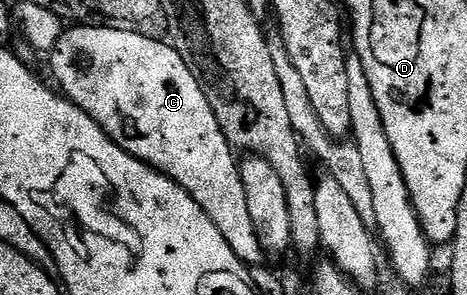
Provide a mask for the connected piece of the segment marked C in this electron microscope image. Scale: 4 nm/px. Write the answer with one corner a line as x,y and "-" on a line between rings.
88,25
69,26
50,53
52,75
60,82
59,90
72,104
84,110
126,153
168,175
186,189
186,193
202,205
210,221
218,225
218,233
226,237
226,245
234,249
245,265
263,264
266,252
258,241
258,233
254,233
250,209
246,209
246,193
242,189
240,163
235,159
234,148
226,141
218,117
214,117
214,109
210,109
210,101
206,101
194,73
190,73
176,48
167,42
159,43
148,35
139,35
136,29
121,29
116,25
84,26

